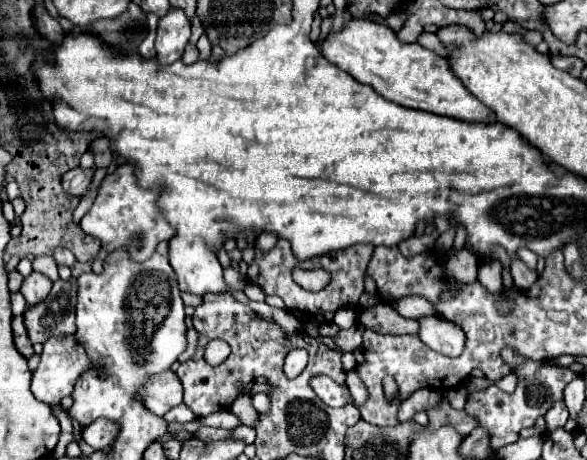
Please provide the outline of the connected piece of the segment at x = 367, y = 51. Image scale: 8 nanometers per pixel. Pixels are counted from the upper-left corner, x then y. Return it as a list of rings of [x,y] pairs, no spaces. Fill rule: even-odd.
[[[351,19],[341,33],[331,33],[325,39],[321,53],[327,61],[341,67],[357,81],[373,87],[381,97],[395,101],[397,105],[485,125],[495,121],[493,111],[471,95],[461,81],[457,81],[443,57],[421,47],[419,43],[401,43],[397,35],[383,23]]]

